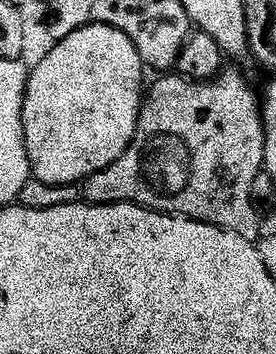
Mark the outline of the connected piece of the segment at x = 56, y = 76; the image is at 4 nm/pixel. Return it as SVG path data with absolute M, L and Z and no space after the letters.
M101 23L78 28L53 47L56 48L36 68L31 68L24 94L22 121L32 179L46 185L67 187L83 184L92 175L106 169L118 161L132 144L140 120L140 109L146 98L146 61L126 32Z

